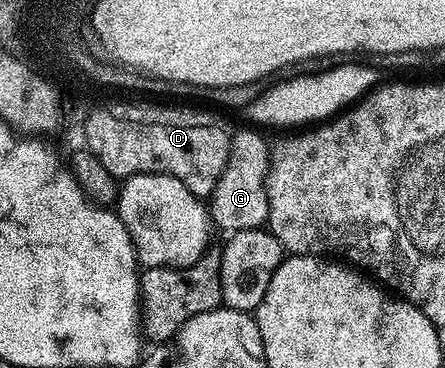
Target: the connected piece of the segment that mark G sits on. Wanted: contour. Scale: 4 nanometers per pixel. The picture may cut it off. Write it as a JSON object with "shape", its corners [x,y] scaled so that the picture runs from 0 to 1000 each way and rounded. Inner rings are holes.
{"shape":[[[553,345],[557,351],[539,351],[533,361],[524,359],[517,372],[517,410],[512,413],[512,429],[508,432],[508,454],[499,465],[499,476],[490,486],[490,497],[481,508],[472,538],[472,598],[488,625],[506,622],[506,636],[519,639],[535,628],[553,628],[555,622],[580,622],[587,620],[602,598],[602,432],[607,424],[607,394],[604,386],[593,386],[593,372],[573,348]]]}

